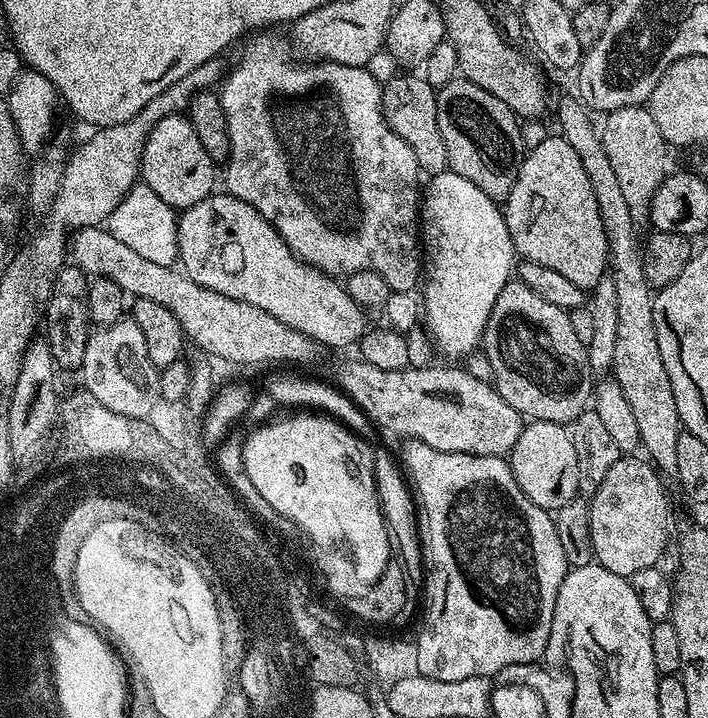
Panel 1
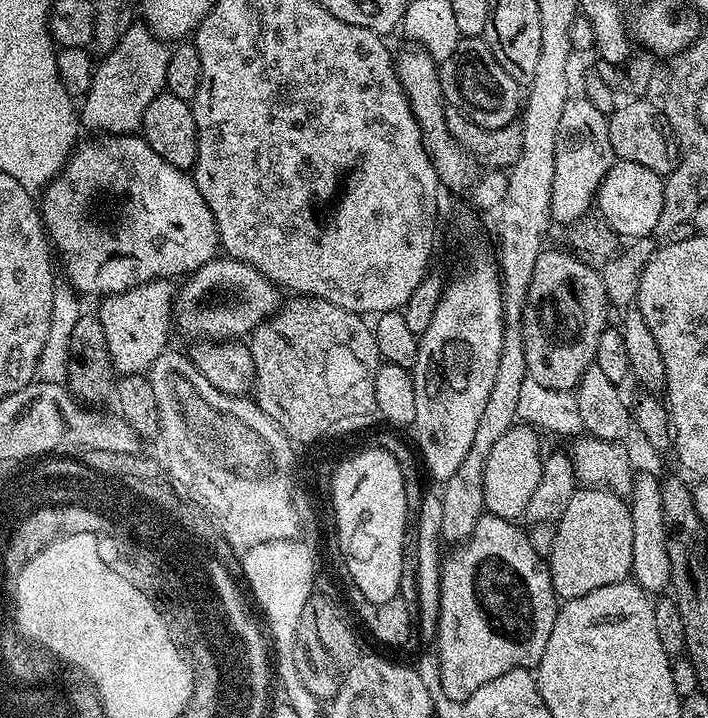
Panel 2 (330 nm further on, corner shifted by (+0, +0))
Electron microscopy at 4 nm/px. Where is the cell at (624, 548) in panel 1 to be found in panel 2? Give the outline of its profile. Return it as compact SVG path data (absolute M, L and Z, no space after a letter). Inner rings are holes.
M599 486L577 487L574 498L562 510L560 519L555 521L554 550L546 557L552 585L561 601L582 598L582 594L590 594L590 590L598 590L602 586L623 584L631 577L634 562L634 522L629 501L611 492L609 488Z

